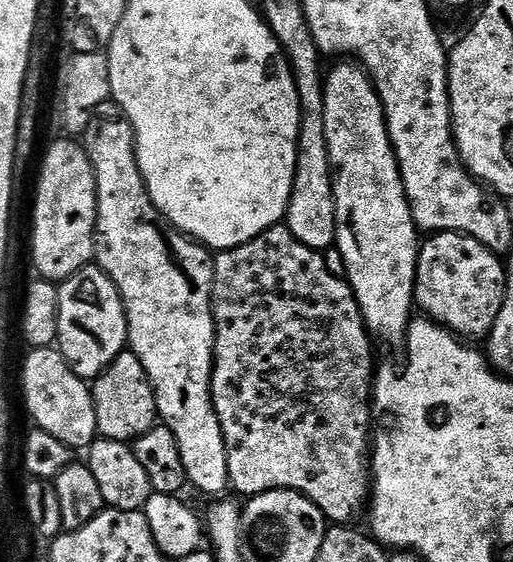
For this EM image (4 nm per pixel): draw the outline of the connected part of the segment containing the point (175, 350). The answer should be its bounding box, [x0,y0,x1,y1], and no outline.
[85,117,231,497]

